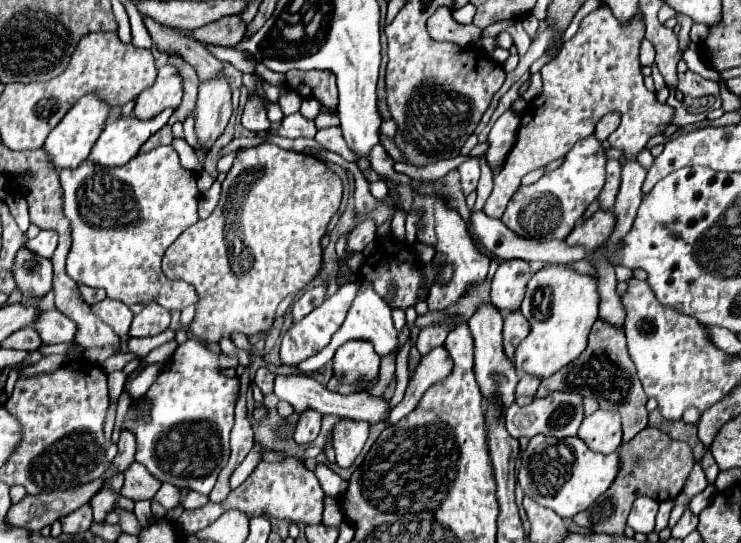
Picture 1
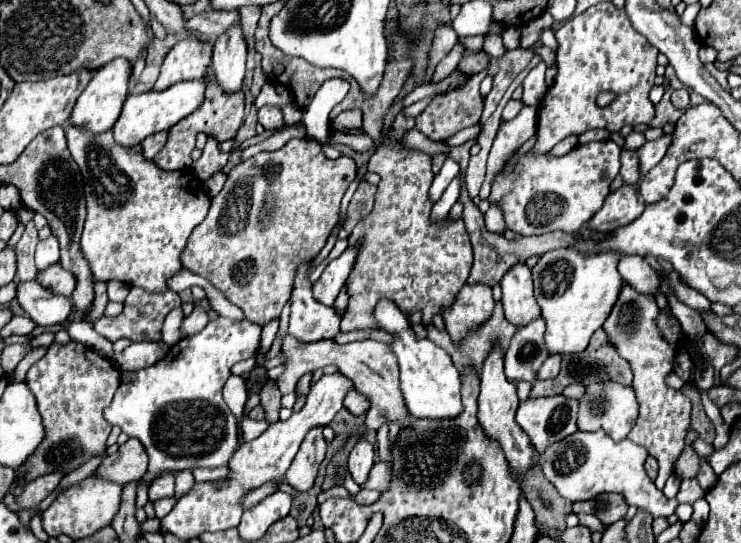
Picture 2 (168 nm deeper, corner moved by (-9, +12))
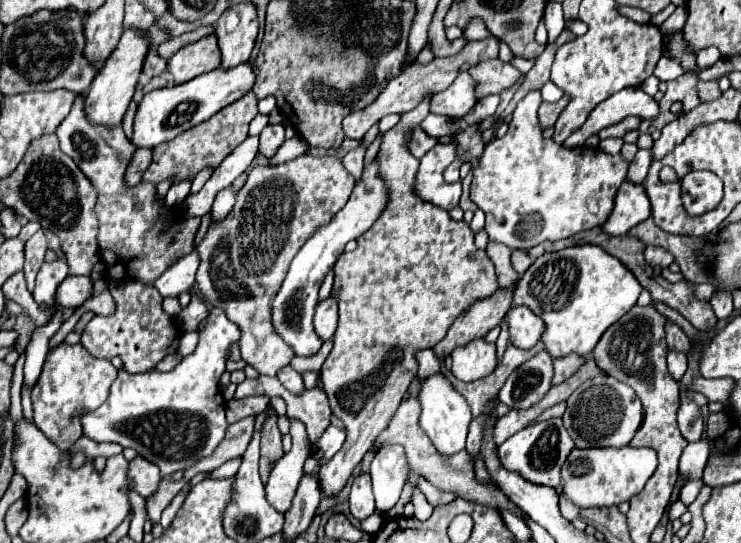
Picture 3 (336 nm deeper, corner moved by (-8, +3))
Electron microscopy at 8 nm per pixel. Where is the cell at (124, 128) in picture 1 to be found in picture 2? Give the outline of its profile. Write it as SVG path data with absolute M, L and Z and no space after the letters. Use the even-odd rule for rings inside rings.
M206 78L200 80L188 80L188 82L178 82L162 92L144 92L144 94L132 94L126 98L124 108L120 118L116 120L112 132L114 132L114 140L126 148L140 144L146 136L162 132L172 128L178 120L186 118L188 114L192 114L204 98L204 88L206 88Z

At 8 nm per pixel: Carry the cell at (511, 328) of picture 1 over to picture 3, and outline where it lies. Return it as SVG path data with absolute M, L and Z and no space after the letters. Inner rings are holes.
M543 351L515 369L515 373L511 373L499 393L499 401L505 403L509 409L529 409L551 389L551 379L553 359L547 351Z

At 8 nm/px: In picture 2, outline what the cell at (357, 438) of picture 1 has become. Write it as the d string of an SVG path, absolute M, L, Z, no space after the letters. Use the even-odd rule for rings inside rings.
M358 440L358 444L354 444L354 448L352 448L350 456L348 456L348 468L350 468L352 478L358 484L364 484L372 464L374 464L372 444L368 440Z

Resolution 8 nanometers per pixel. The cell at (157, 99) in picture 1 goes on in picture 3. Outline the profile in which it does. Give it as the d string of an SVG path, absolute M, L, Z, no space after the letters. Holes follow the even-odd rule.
M215 33L181 47L167 65L167 71L173 75L175 85L185 83L197 75L213 71L221 65L221 51L217 45Z

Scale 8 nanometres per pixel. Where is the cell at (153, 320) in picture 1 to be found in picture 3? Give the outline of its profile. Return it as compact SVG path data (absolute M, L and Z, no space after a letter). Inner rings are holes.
M111 281L109 291L117 305L115 313L107 317L93 317L79 341L91 355L101 359L121 357L125 371L145 373L165 355L177 351L183 331L179 331L175 319L161 309L163 297L153 285L141 285L141 281Z

